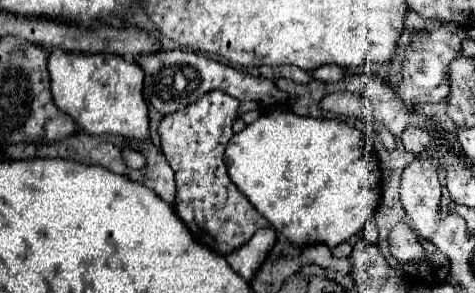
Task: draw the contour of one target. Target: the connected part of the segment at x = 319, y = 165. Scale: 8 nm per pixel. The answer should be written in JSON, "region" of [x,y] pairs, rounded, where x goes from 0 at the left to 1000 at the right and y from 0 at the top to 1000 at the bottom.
{"region":[[[575,372],[486,468],[474,509],[474,556],[482,611],[503,659],[516,666],[554,741],[562,741],[587,802],[629,843],[663,829],[705,843],[726,829],[764,782],[802,672],[802,584],[789,515],[777,509],[773,474],[756,440],[709,406],[629,399],[613,379]]]}

